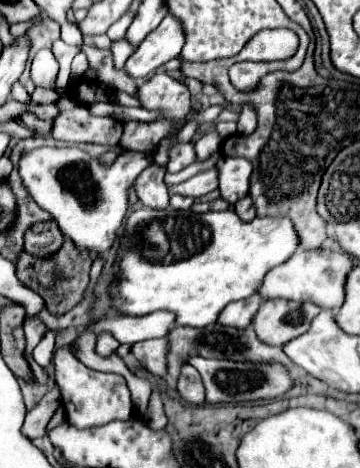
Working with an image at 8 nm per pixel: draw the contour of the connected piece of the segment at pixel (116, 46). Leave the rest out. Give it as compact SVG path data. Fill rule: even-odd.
M123 38L122 40L118 40L118 42L112 43L111 51L115 68L121 69L123 65L125 65L126 60L134 52L134 48L125 38Z

